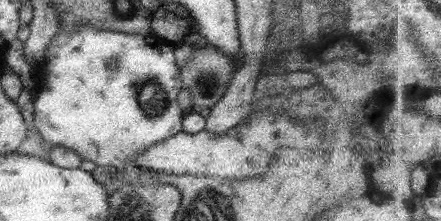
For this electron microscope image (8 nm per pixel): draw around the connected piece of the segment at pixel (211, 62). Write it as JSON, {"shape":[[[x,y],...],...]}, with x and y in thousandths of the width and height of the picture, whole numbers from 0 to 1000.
{"shape":[[[463,199],[433,244],[424,290],[406,312],[410,389],[431,412],[433,471],[478,489],[510,421],[517,335],[531,317],[528,262]]]}

